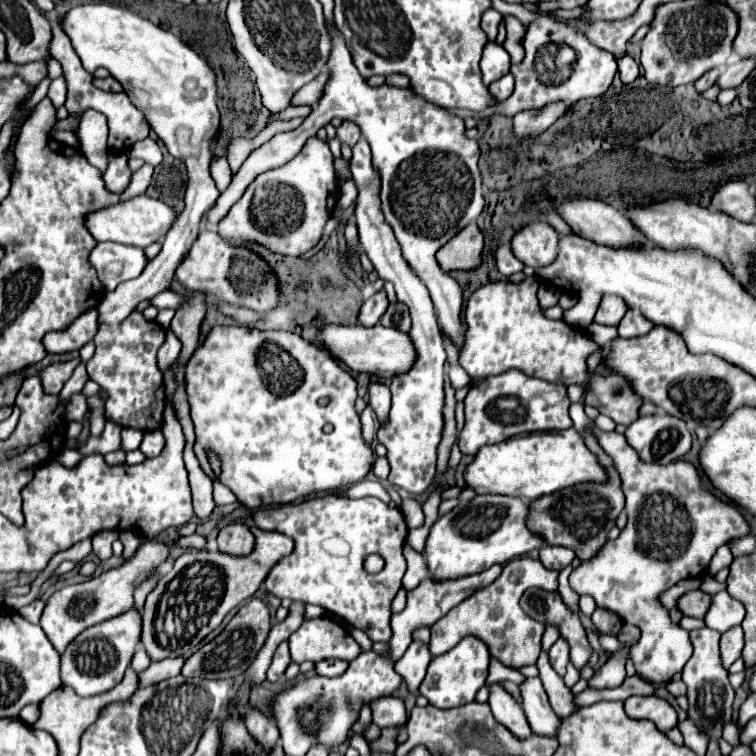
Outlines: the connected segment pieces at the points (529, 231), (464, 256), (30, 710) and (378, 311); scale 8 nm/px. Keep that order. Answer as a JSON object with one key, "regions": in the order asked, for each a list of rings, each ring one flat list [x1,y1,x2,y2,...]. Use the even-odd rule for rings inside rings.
{"regions":[[[533,222,513,236,511,248,525,266,539,270,557,260,559,234,547,222]],[[477,224,465,226,453,240,437,250,437,262,445,272,449,270,473,270,481,262,483,234]],[[25,706,25,708,21,710,19,718,21,718,25,724,33,726,33,724,39,720,39,706]],[[385,290,373,294,369,300,363,302,363,306,361,306,361,310,359,310,357,322,359,322,361,326,375,326,375,324,379,322,381,314,385,312,387,304,389,304,389,300,387,300]]]}

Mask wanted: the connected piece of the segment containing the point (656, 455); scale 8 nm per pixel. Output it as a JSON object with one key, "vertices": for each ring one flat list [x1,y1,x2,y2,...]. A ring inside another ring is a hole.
{"vertices":[[665,412,637,418,627,428,625,438,641,460,655,464,675,462,691,448,691,434,685,422]]}

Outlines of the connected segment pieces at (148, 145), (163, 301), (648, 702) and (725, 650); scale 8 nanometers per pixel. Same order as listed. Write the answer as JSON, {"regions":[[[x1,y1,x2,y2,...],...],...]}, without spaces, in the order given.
{"regions":[[[145,138,145,140,139,140,137,144,131,144,131,148,129,148,129,158,153,158,153,164,159,164,161,162,161,150,159,150,159,146,157,146,157,142,155,140,151,140,151,138]],[[169,290,169,292,157,294,157,298,153,298,151,304,155,308,173,308,173,310,177,310,186,299,188,299,188,296,182,297,177,292,171,292]],[[631,696,625,700,625,712,631,718,651,720,661,732,669,732,677,726,675,708,657,696]],[[741,626,729,628,725,634,721,634,721,660,725,668,729,668,741,656,741,650,743,650]]]}

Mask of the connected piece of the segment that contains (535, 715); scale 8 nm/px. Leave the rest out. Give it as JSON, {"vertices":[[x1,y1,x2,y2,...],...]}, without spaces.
{"vertices":[[525,678,525,682,519,686,521,698,523,698,523,710,527,720,531,722,531,730,537,734,555,734,559,718,553,712,545,690,541,688,539,678]]}

